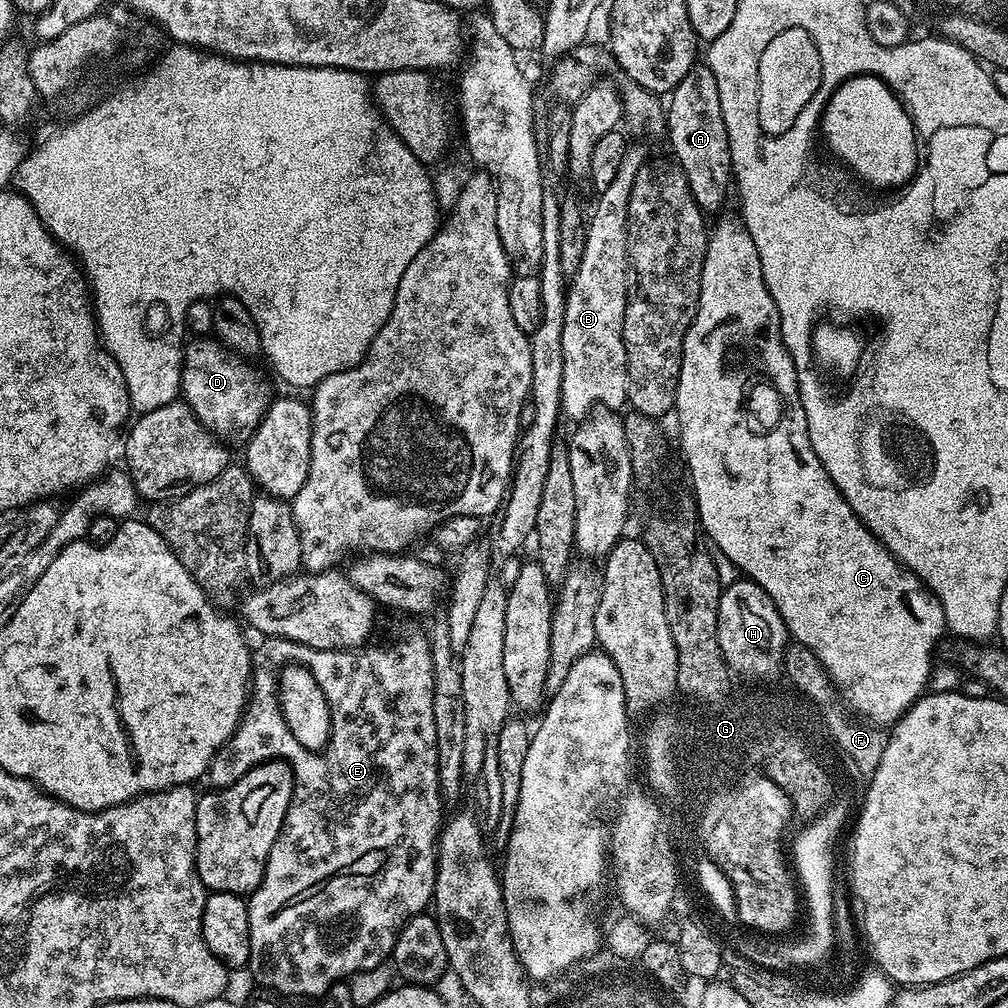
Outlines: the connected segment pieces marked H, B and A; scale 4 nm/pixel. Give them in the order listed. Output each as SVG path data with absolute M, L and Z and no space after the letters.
M738 578L734 583L725 585L720 593L718 606L718 646L722 650L724 660L733 673L744 674L776 674L781 671L784 662L784 650L790 643L788 628L784 619L778 614L773 600L764 588L753 580Z
M636 142L629 143L626 154L622 154L622 167L618 174L595 197L596 209L587 217L586 248L578 270L570 278L566 298L566 316L562 331L563 363L561 408L575 422L583 421L593 415L601 404L604 410L620 410L628 404L628 363L624 345L624 315L628 305L630 287L630 269L628 267L628 211L630 210L630 190L634 190L634 178L638 170L649 159L650 153Z
M697 62L692 65L692 68L686 74L686 78L682 78L682 82L678 82L678 86L674 91L670 93L670 99L672 100L669 104L666 104L666 112L668 108L668 140L672 143L672 152L671 155L674 157L677 164L680 165L680 168L686 174L688 179L688 185L692 191L692 197L694 202L698 202L701 212L705 214L711 214L711 212L716 212L724 204L724 199L728 196L728 188L733 187L734 184L734 173L732 171L732 155L730 154L730 142L728 141L728 135L726 134L726 122L722 118L722 102L718 98L718 82L714 78L714 74L709 70L707 63Z

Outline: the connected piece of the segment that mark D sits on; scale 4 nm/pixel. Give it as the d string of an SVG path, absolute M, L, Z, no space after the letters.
M200 338L192 343L196 344L189 348L187 345L182 352L180 390L184 403L189 404L197 418L217 436L243 441L256 431L268 410L267 386L260 381L259 374L246 365L249 363L215 339Z

